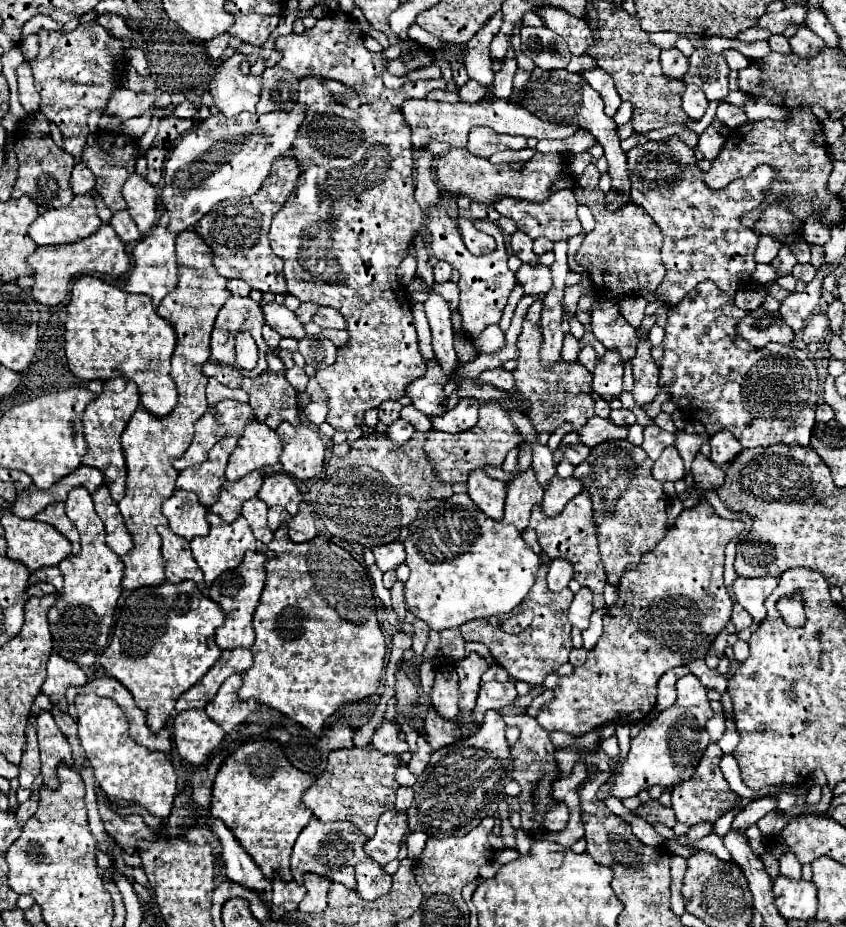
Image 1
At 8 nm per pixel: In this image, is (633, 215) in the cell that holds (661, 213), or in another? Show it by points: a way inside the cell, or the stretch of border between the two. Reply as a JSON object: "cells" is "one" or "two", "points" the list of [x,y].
{"cells":"two","points":[[631,202],[641,205],[641,208],[644,208],[645,212],[649,213],[649,216],[660,227],[663,235],[661,258],[665,268]]}

